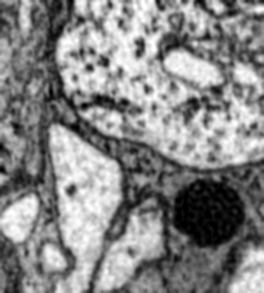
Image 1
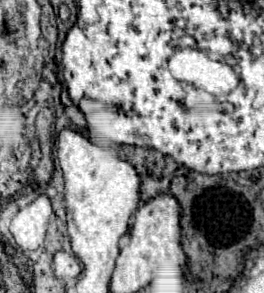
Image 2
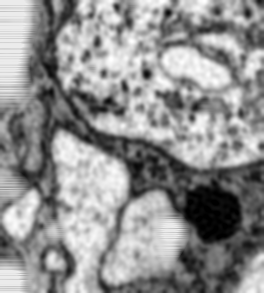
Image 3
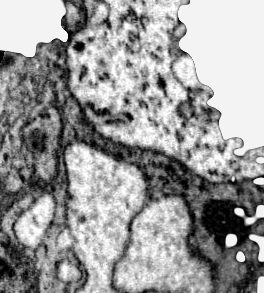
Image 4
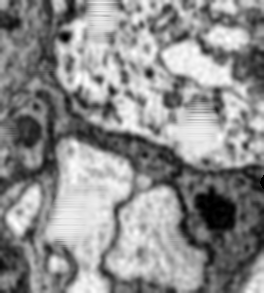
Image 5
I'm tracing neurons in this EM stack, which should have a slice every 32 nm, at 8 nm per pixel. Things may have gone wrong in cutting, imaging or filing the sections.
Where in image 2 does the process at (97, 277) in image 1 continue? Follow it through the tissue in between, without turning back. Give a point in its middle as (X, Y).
(155, 250)

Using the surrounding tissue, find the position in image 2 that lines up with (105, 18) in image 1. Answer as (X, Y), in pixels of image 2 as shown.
(112, 23)

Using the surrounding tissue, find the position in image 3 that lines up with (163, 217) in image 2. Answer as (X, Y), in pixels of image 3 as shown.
(152, 213)

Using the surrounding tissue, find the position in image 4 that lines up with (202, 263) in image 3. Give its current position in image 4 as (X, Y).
(214, 273)

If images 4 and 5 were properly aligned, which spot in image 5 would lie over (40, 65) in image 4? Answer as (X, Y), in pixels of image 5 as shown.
(27, 56)

